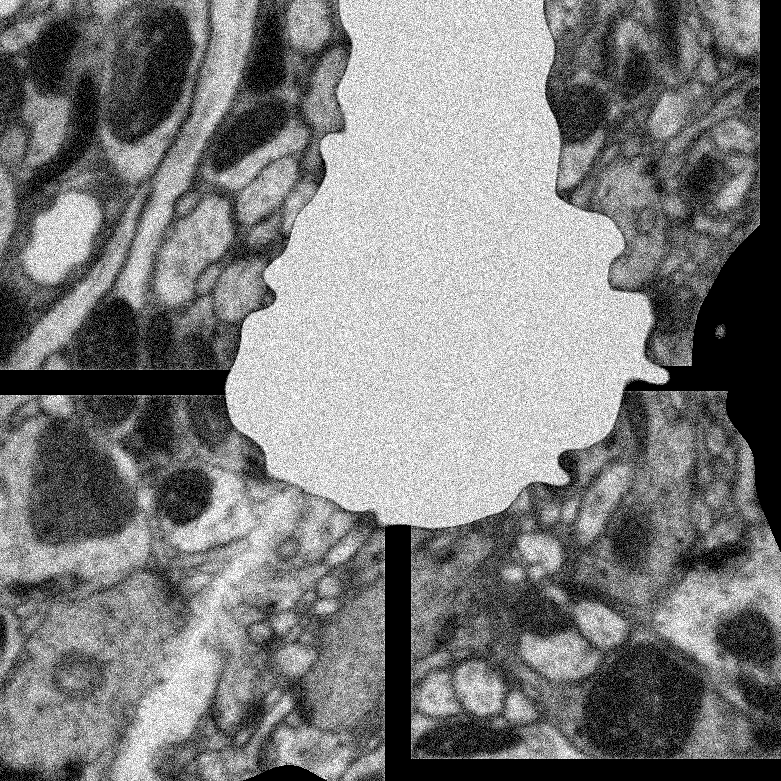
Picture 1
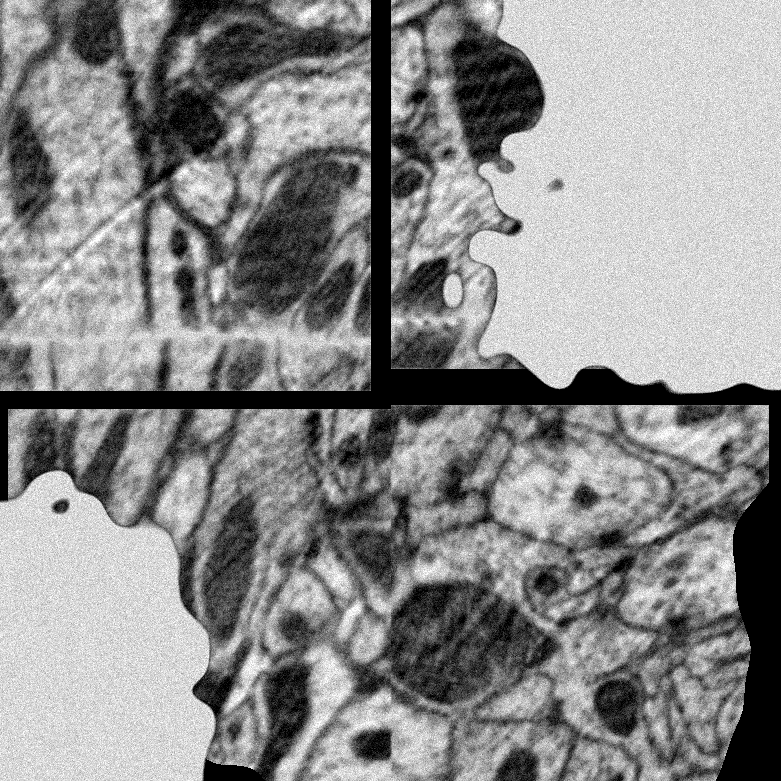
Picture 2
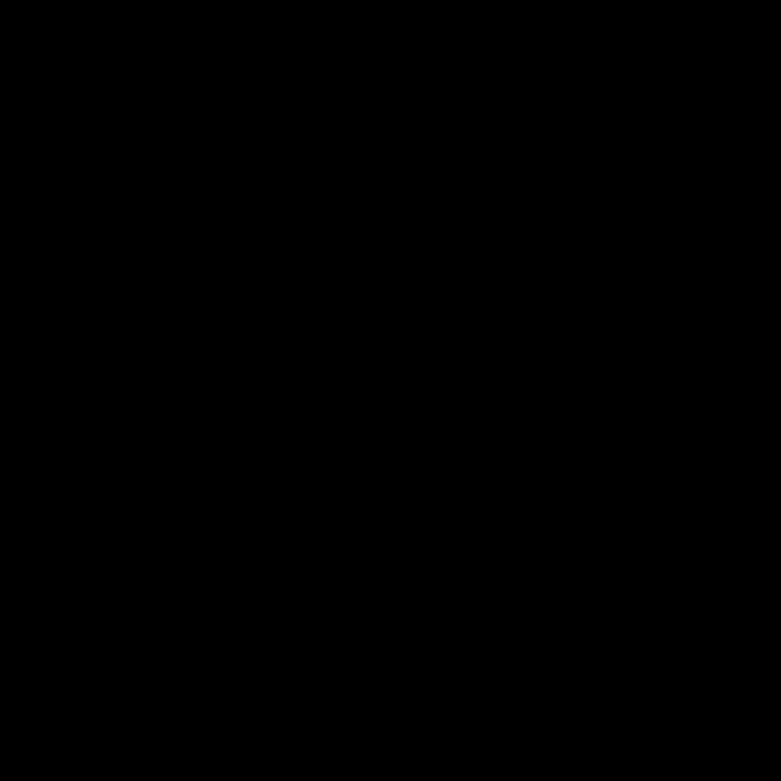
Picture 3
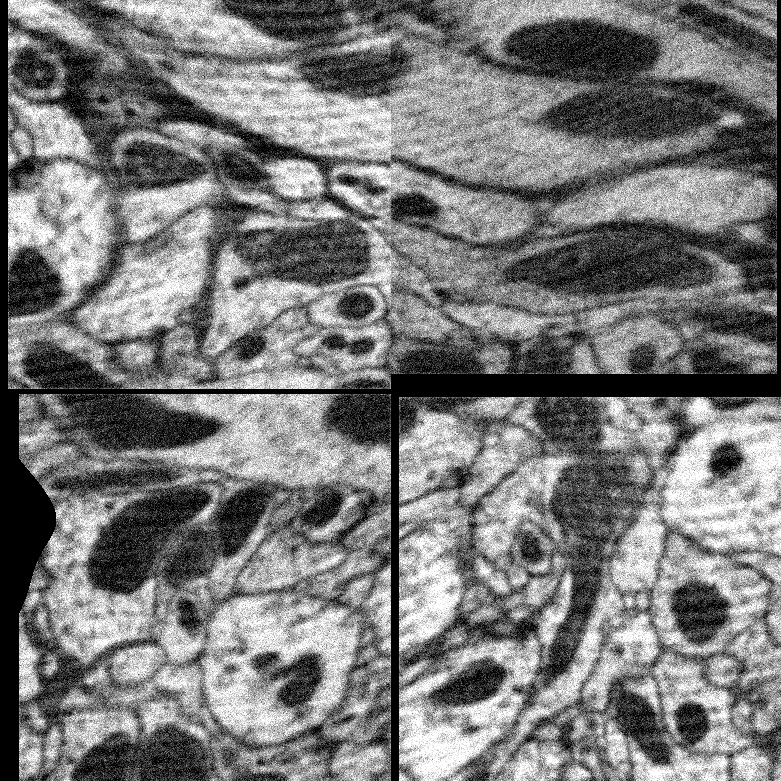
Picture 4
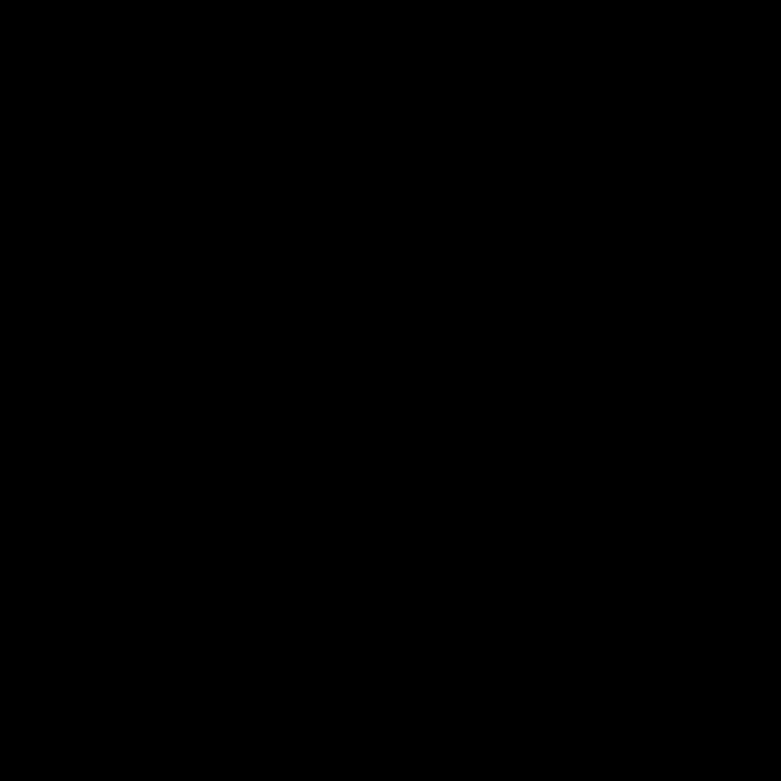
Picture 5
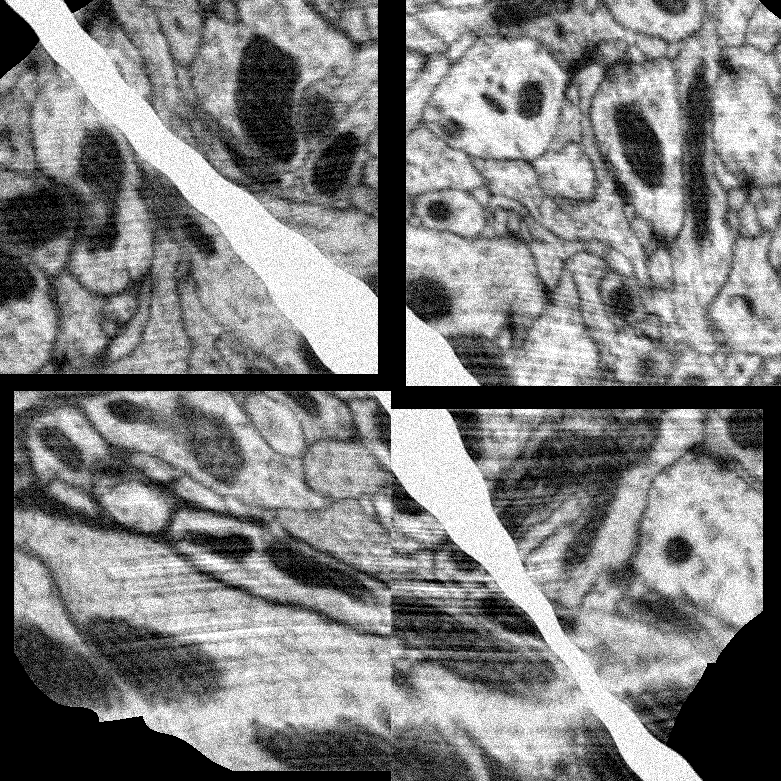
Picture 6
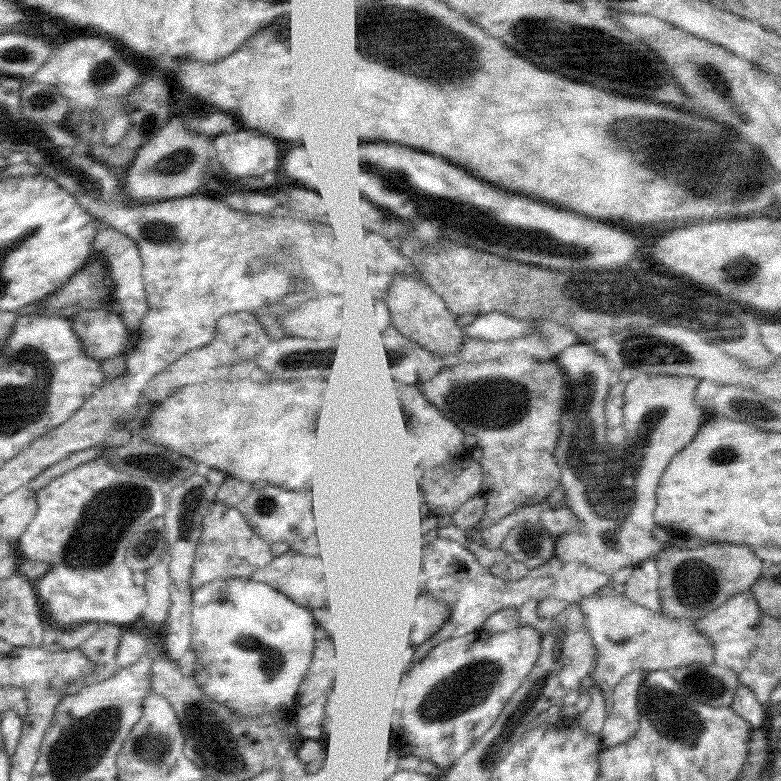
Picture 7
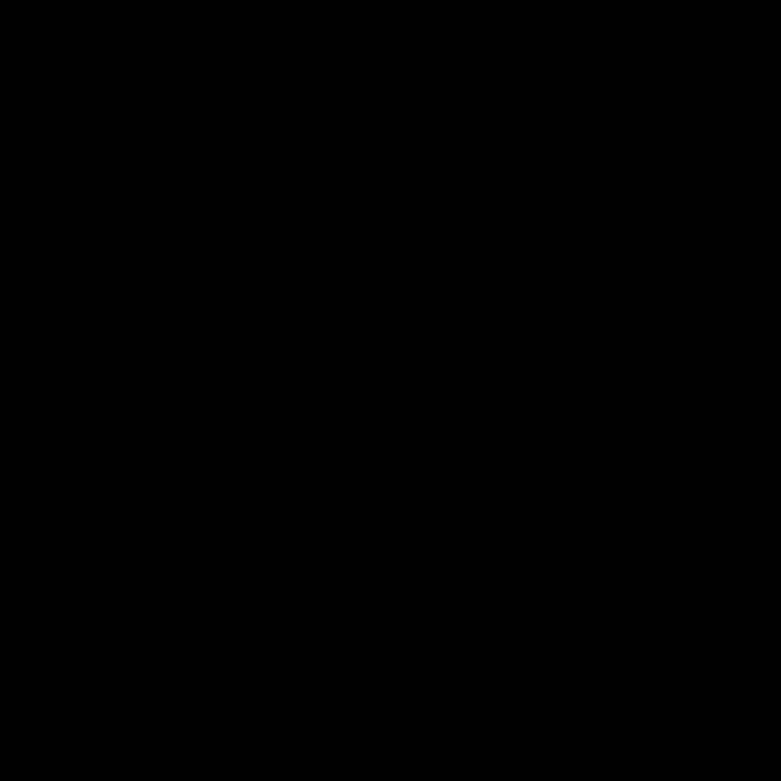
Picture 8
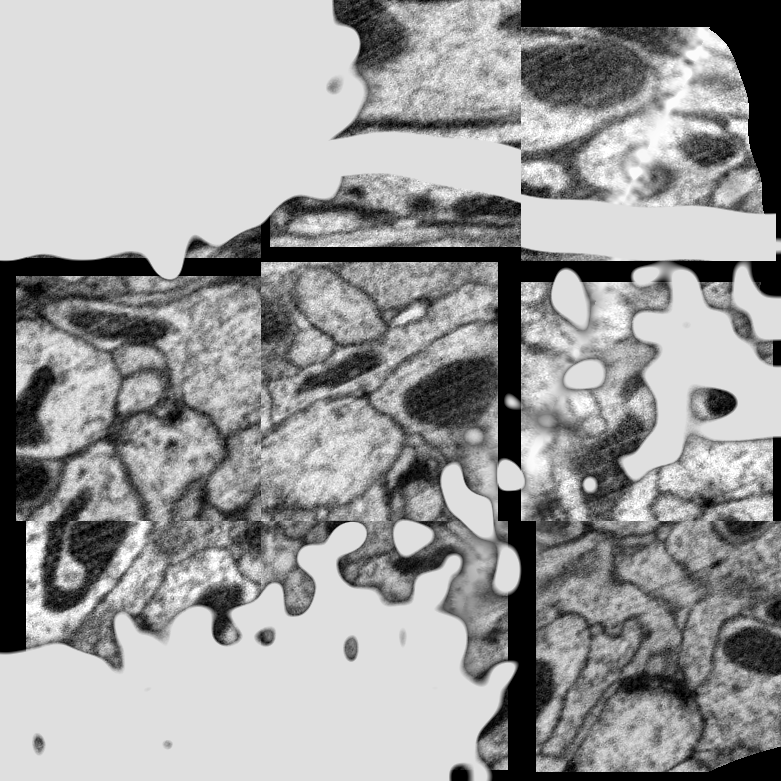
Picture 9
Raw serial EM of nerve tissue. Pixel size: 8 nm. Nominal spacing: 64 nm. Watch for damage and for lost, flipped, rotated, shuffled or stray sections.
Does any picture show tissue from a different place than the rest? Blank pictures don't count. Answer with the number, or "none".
1

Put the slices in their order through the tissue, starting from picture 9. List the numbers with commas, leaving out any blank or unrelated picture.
9, 7, 6, 4, 2

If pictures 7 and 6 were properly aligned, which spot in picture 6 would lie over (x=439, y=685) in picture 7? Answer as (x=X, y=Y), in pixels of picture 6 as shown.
(x=616, y=130)

